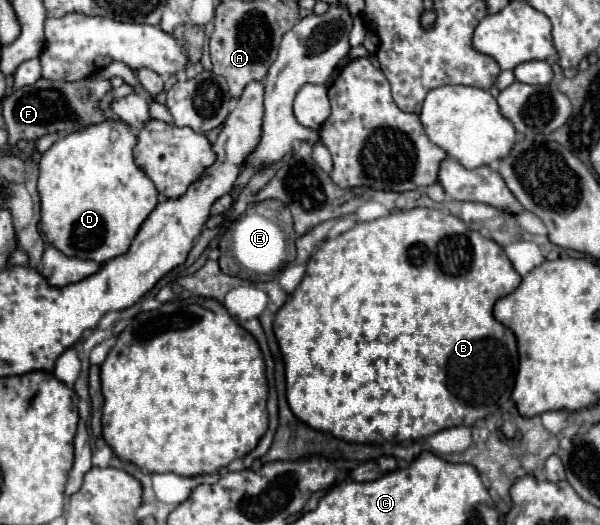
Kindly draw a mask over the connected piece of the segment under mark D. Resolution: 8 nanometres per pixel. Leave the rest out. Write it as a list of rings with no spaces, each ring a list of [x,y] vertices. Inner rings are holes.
[[[121,120],[93,124],[85,132],[73,132],[59,138],[39,160],[39,198],[41,198],[41,230],[45,240],[69,258],[93,260],[105,264],[115,256],[127,254],[139,226],[157,206],[157,188],[135,166],[133,148],[137,138]]]

